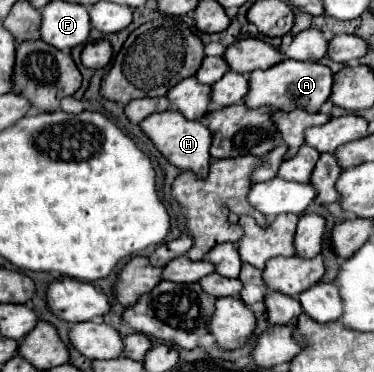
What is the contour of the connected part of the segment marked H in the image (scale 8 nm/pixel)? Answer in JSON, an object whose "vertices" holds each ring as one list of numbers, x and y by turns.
{"vertices":[[166,110,160,114,152,114,142,120,142,130,148,134,148,138,156,144,156,148,180,170,192,170,200,178,208,176,208,168,212,162,210,156,210,146,212,146,212,136,208,126,202,120,186,120,182,112,178,110]]}

